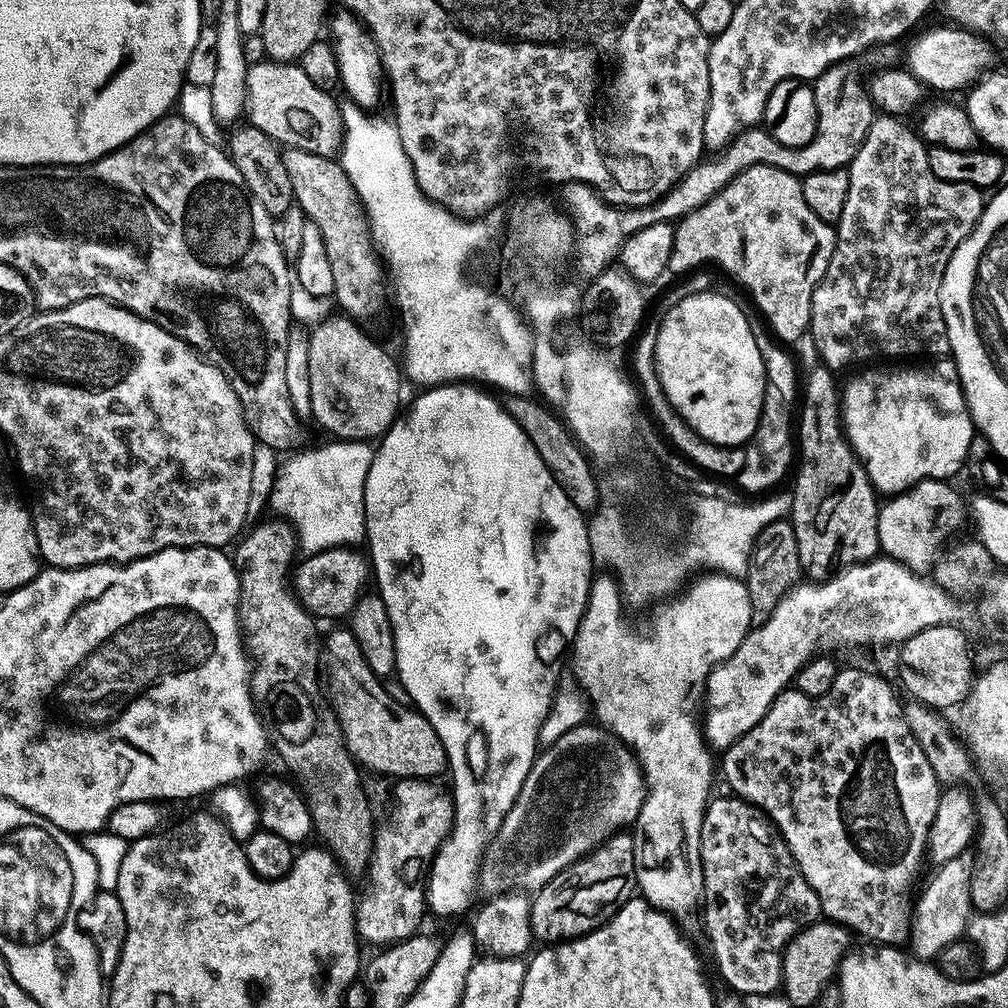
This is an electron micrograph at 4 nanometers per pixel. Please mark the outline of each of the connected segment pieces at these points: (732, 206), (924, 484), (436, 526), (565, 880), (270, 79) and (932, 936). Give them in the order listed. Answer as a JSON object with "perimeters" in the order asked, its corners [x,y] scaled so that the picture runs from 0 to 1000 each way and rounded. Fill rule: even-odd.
{"perimeters":[[[[749,163],[740,169],[736,169],[721,185],[716,188],[712,188],[712,192],[708,192],[708,196],[704,196],[685,212],[676,214],[674,218],[670,219],[669,240],[667,241],[665,260],[663,261],[663,270],[667,272],[669,270],[683,270],[686,266],[700,261],[701,258],[706,262],[711,262],[714,266],[719,266],[736,285],[743,286],[746,289],[745,301],[754,307],[754,312],[758,314],[767,334],[774,339],[782,339],[778,337],[794,337],[797,333],[799,336],[800,330],[803,328],[802,320],[806,311],[806,293],[810,285],[813,284],[813,277],[819,272],[819,264],[823,264],[823,256],[827,252],[827,244],[829,243],[828,225],[815,220],[815,216],[812,216],[812,212],[808,212],[808,208],[804,208],[804,204],[800,204],[800,196],[796,196],[794,180],[795,176],[789,175],[786,171],[768,165],[760,165],[759,163]]],[[[912,476],[906,484],[872,501],[871,538],[873,548],[880,555],[890,556],[910,569],[924,568],[931,553],[941,543],[943,532],[956,520],[958,496],[956,500],[942,481],[935,476]]],[[[441,379],[436,383],[426,384],[409,402],[400,410],[399,415],[394,416],[393,420],[376,434],[369,449],[367,466],[363,470],[363,482],[361,483],[361,530],[363,541],[365,540],[364,551],[367,553],[367,563],[371,568],[371,579],[377,588],[379,597],[387,609],[387,621],[391,625],[391,641],[393,642],[393,666],[392,670],[397,671],[397,679],[401,682],[400,689],[411,699],[414,706],[418,706],[425,715],[431,720],[435,732],[438,732],[438,740],[444,744],[444,766],[448,770],[446,777],[446,787],[451,802],[452,813],[481,813],[485,822],[491,823],[495,819],[498,812],[506,804],[506,800],[512,795],[514,784],[518,784],[518,776],[522,776],[522,768],[526,768],[526,760],[532,755],[534,749],[534,739],[536,738],[536,725],[538,716],[548,699],[548,693],[552,690],[553,680],[558,674],[556,668],[556,650],[564,646],[568,633],[575,620],[575,615],[579,612],[579,606],[583,600],[583,590],[587,584],[589,574],[589,561],[585,546],[585,534],[583,533],[583,519],[580,509],[575,507],[565,494],[562,494],[562,486],[554,482],[548,467],[538,458],[534,446],[530,446],[530,438],[522,435],[518,423],[510,419],[510,415],[501,407],[499,400],[495,396],[491,397],[488,393],[483,393],[480,389],[475,389],[475,384],[469,383],[464,379]]],[[[616,823],[576,853],[570,853],[527,890],[528,928],[533,934],[540,933],[536,935],[559,935],[579,929],[602,917],[631,884],[629,835],[622,824]]],[[[263,58],[257,63],[247,63],[244,73],[244,93],[246,94],[244,106],[244,119],[249,126],[260,129],[275,144],[283,148],[299,147],[308,153],[332,156],[341,145],[341,118],[337,115],[338,104],[333,103],[329,91],[320,91],[298,68],[297,63],[274,63]]],[[[952,855],[947,859],[930,860],[928,864],[929,870],[918,879],[914,889],[912,886],[903,930],[905,947],[919,953],[932,949],[938,940],[952,933],[959,926],[960,915],[966,908],[962,887],[965,862],[959,861],[956,855]]]]}

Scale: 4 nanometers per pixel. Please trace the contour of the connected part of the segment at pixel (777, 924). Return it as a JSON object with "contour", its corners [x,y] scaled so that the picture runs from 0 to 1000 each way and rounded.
{"contour":[[[718,790],[715,794],[703,793],[698,806],[694,828],[694,850],[698,868],[698,892],[696,894],[696,917],[706,936],[706,946],[714,959],[714,966],[730,986],[762,986],[771,983],[776,973],[776,950],[778,940],[794,922],[814,912],[812,887],[794,866],[786,844],[778,830],[770,824],[765,813],[742,797],[741,794]]]}

